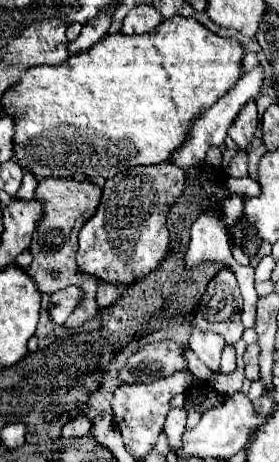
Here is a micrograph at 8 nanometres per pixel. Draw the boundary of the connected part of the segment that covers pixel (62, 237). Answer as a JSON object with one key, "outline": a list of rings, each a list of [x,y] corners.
{"outline":[[[47,177],[47,179],[39,181],[35,197],[45,203],[45,215],[39,219],[37,229],[33,233],[33,241],[29,247],[29,251],[33,255],[33,263],[27,267],[27,273],[37,281],[37,287],[41,293],[55,293],[69,285],[81,285],[81,289],[85,291],[85,299],[65,321],[65,327],[75,329],[83,321],[93,317],[97,311],[95,293],[97,293],[99,279],[93,279],[93,275],[83,275],[81,269],[77,267],[75,255],[77,255],[79,229],[87,219],[91,219],[91,215],[95,215],[97,205],[101,201],[101,187],[91,181]]]}

